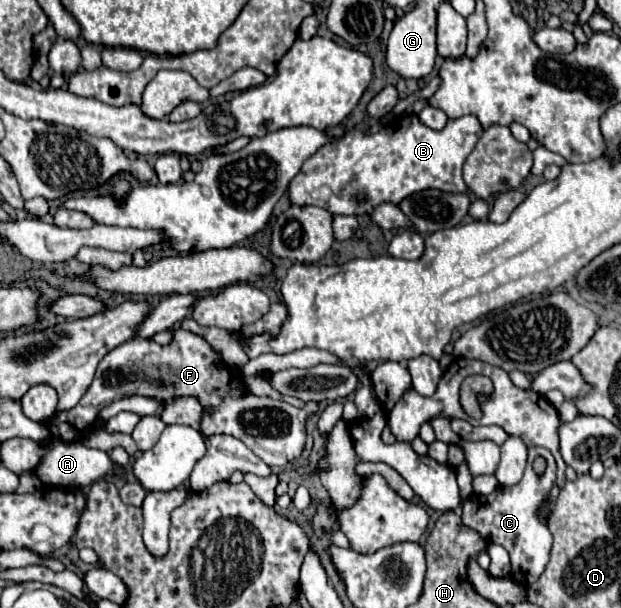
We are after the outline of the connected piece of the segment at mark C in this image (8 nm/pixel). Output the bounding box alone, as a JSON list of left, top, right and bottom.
[462,448,556,586]

